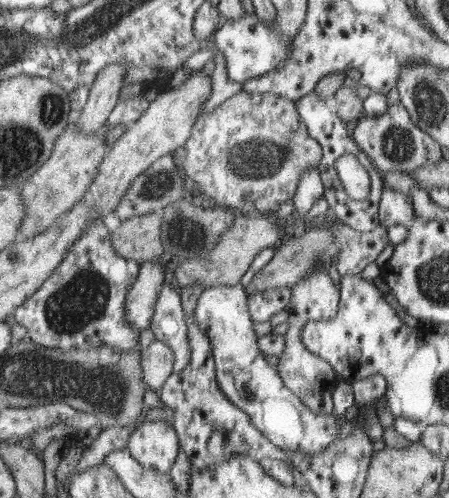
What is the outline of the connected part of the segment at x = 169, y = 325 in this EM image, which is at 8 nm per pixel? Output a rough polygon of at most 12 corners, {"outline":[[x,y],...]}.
{"outline":[[164,282],[149,327],[175,354],[172,373],[190,362],[180,296]]}

